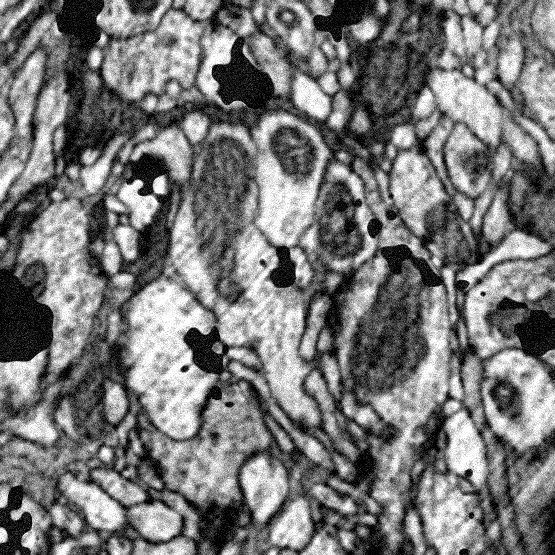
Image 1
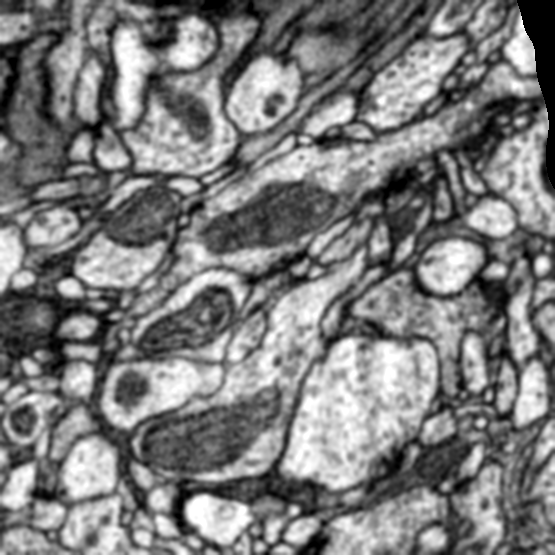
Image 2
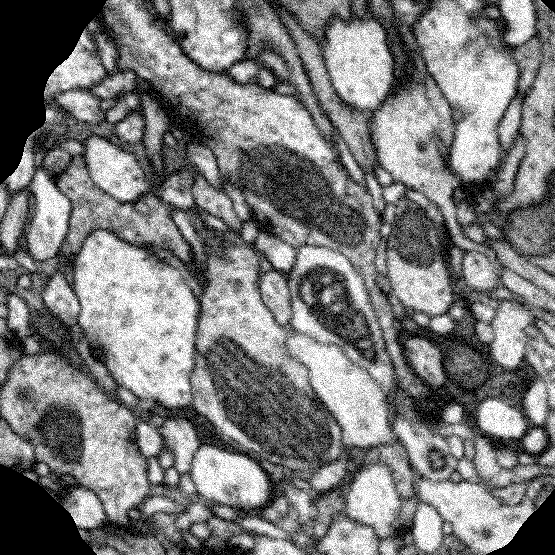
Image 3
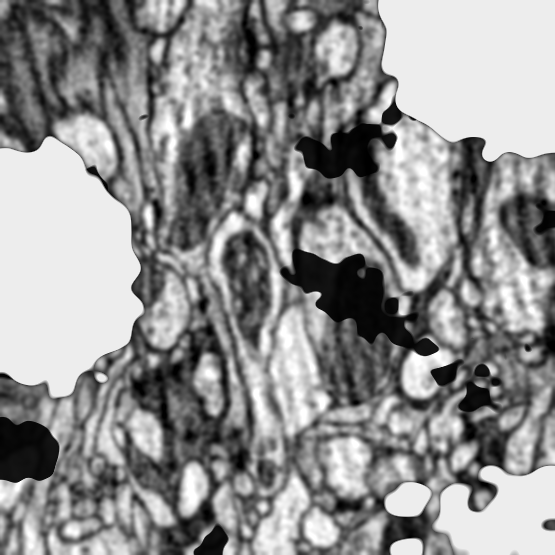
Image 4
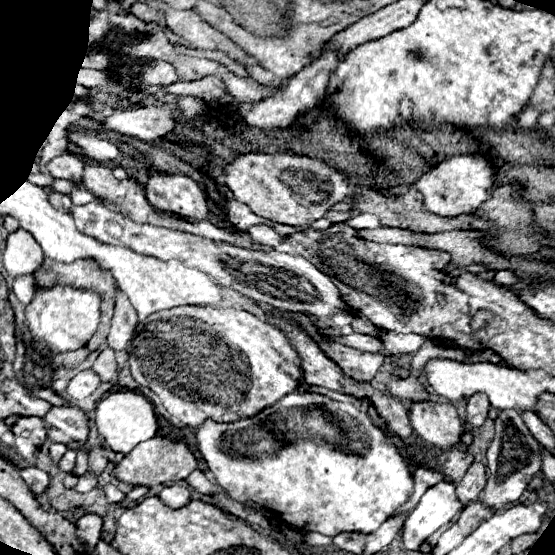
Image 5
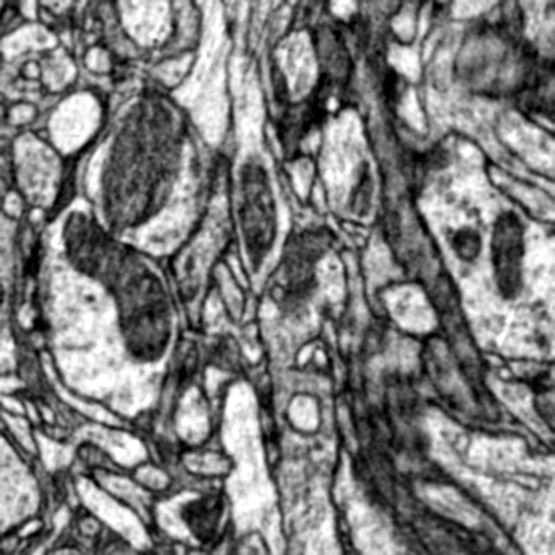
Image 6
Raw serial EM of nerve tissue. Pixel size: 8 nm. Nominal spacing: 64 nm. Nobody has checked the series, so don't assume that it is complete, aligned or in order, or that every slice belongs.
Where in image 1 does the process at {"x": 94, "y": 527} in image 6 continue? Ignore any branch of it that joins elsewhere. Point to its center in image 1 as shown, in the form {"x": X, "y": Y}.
{"x": 121, "y": 549}

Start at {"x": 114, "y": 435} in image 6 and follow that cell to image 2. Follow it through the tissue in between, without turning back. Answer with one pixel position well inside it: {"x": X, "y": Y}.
{"x": 473, "y": 361}

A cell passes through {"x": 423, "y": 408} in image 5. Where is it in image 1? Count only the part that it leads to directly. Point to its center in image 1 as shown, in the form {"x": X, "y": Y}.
{"x": 264, "y": 480}

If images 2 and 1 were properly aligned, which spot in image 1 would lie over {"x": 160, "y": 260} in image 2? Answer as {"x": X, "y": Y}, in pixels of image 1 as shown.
{"x": 407, "y": 225}

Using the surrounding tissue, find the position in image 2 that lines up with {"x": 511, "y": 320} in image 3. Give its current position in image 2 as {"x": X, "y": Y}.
{"x": 6, "y": 257}

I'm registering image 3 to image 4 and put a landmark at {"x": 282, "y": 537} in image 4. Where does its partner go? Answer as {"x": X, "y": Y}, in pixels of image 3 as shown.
{"x": 458, "y": 506}

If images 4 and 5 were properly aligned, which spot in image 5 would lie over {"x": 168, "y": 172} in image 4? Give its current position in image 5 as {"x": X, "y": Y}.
{"x": 402, "y": 255}

